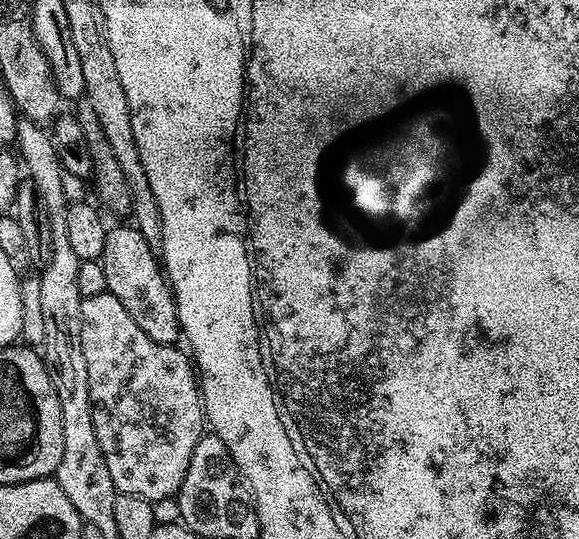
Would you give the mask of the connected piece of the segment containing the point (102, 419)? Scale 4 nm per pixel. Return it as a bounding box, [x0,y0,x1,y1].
[80,294,204,501]

